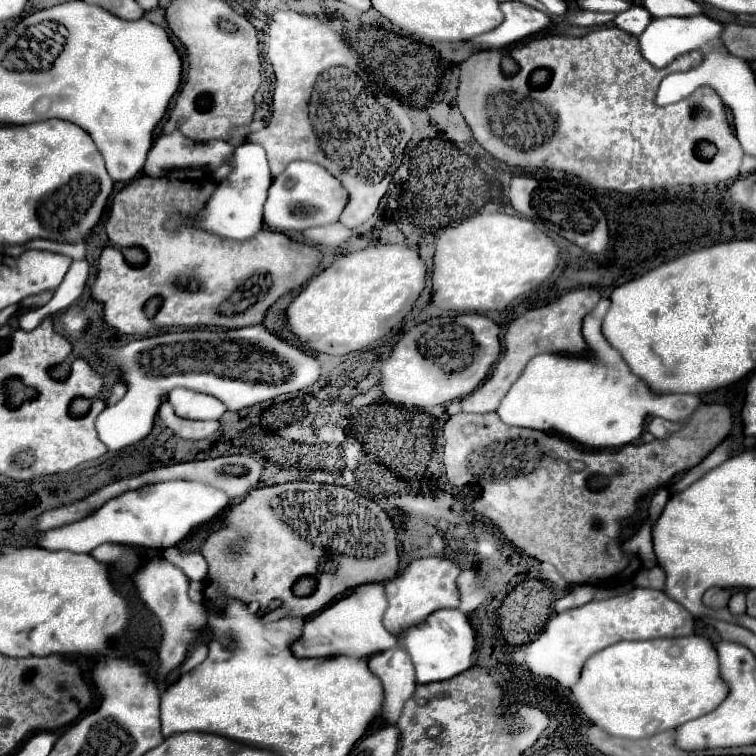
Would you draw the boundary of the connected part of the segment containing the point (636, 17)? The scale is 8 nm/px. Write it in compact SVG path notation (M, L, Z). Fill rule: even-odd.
M634 6L634 8L626 10L626 12L616 14L614 26L628 32L628 34L632 34L632 36L640 36L644 32L644 28L650 24L650 20L652 20L652 16L650 16L650 12L646 8Z

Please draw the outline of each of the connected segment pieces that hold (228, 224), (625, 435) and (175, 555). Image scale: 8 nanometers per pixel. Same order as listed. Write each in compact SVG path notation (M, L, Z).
M242 144L234 150L234 170L228 176L230 180L222 180L214 190L212 198L208 200L204 212L200 214L200 228L218 234L222 238L232 240L248 240L252 238L262 226L262 206L266 202L266 192L270 188L272 176L266 160L266 152L260 144Z
M602 298L584 318L584 338L592 350L588 358L540 354L526 364L522 376L512 384L496 410L502 422L508 426L554 430L582 446L602 450L618 448L636 440L650 416L680 422L696 410L700 396L656 394L642 378L636 378L636 374L628 370L628 364L620 358L620 352L616 352L602 334L602 320L608 306L610 298Z
M170 548L166 556L170 556L170 562L172 562L174 566L180 566L182 572L184 572L190 580L194 580L194 582L206 580L206 576L208 576L208 564L206 564L206 560L202 558L202 554L198 554L198 552L182 554L178 548L176 548L176 550Z

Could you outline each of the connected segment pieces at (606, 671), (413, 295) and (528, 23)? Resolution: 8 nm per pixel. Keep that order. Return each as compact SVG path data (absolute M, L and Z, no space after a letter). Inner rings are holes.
M690 634L684 638L618 642L600 650L584 664L580 680L576 682L576 686L572 686L572 696L580 710L608 734L618 738L640 740L664 730L678 728L688 720L712 712L728 696L728 686L724 686L724 678L720 678L718 654L710 640L698 634Z
M380 244L370 246L360 252L346 254L338 258L332 266L328 266L318 276L312 276L312 280L306 282L302 292L294 298L294 302L288 306L288 328L300 338L300 342L316 352L342 356L348 352L356 352L366 348L368 344L384 338L392 332L392 328L402 326L402 320L412 312L414 302L422 294L426 286L428 266L420 258L418 248L406 246L406 244Z
M502 2L500 8L504 12L504 22L492 32L472 38L472 44L484 48L512 46L526 38L542 34L552 26L552 18L548 14L534 10L532 6L526 6L522 2Z

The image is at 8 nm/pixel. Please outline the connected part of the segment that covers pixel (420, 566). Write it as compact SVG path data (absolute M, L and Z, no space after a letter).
M428 556L410 562L406 570L402 570L396 578L386 582L388 610L384 614L384 626L390 632L402 632L408 626L420 624L420 620L424 620L434 610L458 608L460 606L460 590L456 586L458 576L460 576L460 568L448 558Z

